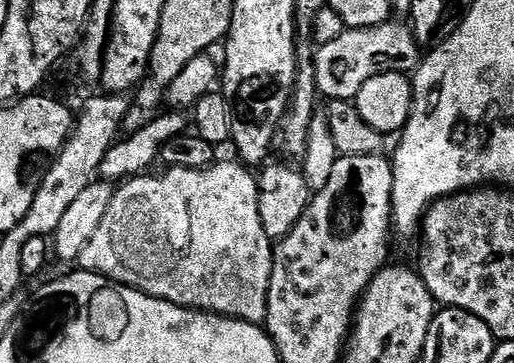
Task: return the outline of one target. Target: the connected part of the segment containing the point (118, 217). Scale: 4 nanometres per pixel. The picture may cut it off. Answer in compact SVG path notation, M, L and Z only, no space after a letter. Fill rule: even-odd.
M217 161L204 170L169 167L165 171L166 175L153 176L153 173L146 173L136 179L122 182L113 192L113 200L103 221L99 221L99 229L95 229L95 237L91 237L87 249L83 249L79 260L80 270L93 271L106 280L121 283L124 287L133 287L137 291L142 291L144 295L153 295L156 299L162 299L180 307L189 307L192 311L207 311L214 315L227 315L231 319L242 319L248 323L264 324L274 244L267 237L259 217L259 197L254 172L240 162L232 162Z

